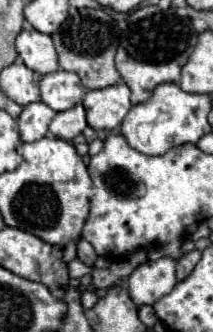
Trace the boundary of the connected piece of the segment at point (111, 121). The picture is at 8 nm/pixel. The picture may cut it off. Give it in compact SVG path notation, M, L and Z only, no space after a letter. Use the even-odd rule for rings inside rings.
M118 83L112 87L88 91L84 97L84 109L88 117L88 125L92 129L114 129L122 123L126 113L130 111L130 89L126 83Z

